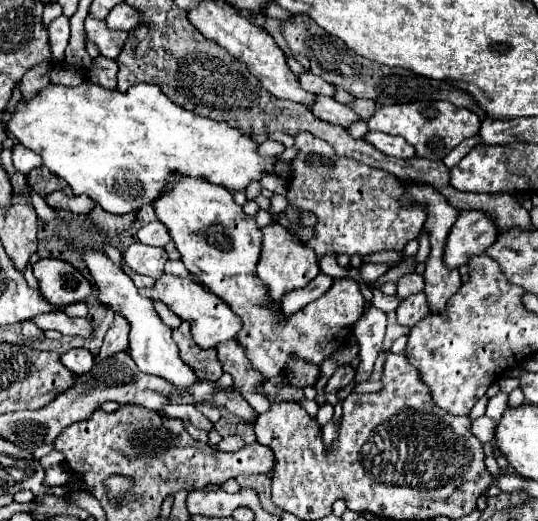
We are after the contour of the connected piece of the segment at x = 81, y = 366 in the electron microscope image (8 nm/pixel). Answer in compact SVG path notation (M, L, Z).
M84 347L70 349L70 351L62 353L60 359L62 359L62 365L68 367L68 369L70 369L72 373L76 373L76 375L90 371L92 365L94 365L94 357L92 357L92 353L90 353L88 349L84 349Z

